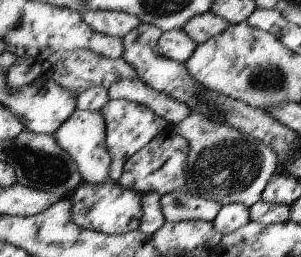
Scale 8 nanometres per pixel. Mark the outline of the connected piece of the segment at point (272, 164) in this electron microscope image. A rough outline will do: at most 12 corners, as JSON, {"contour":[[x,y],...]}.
{"contour":[[192,113],[183,188],[249,208],[278,163],[260,139]]}

